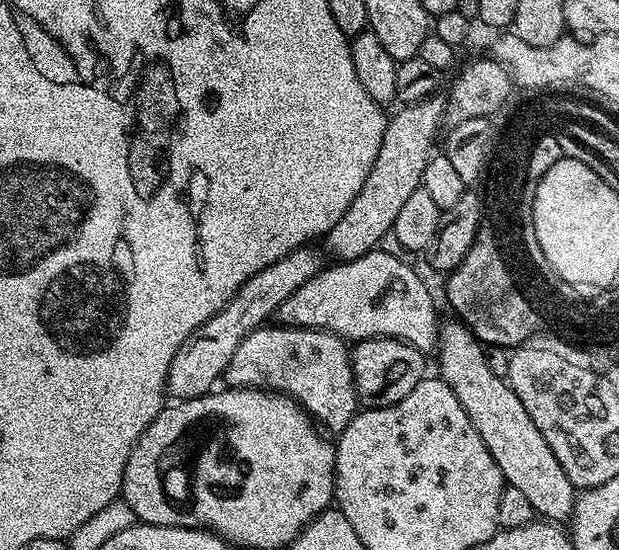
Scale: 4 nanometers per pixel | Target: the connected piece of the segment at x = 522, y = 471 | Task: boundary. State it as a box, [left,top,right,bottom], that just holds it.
[435,319,578,523]

